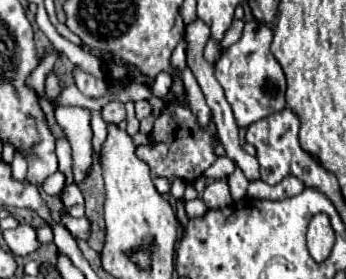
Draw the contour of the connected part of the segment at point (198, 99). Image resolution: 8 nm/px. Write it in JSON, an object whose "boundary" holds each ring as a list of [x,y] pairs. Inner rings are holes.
{"boundary":[[[186,67],[182,71],[182,81],[184,81],[184,89],[186,89],[186,105],[192,109],[198,125],[210,125],[210,119],[212,119],[210,109],[208,109],[208,105],[204,101],[204,95],[202,95],[202,91],[198,87],[198,81],[196,81],[192,69]]]}

